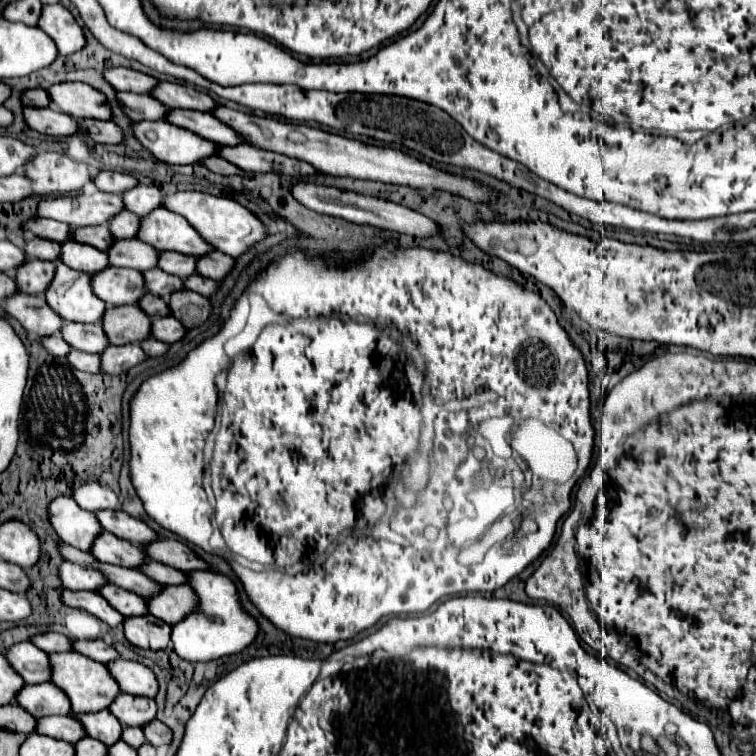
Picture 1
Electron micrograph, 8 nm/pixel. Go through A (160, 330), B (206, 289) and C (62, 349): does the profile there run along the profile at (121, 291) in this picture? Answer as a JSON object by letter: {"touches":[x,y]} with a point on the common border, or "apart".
{"A":"apart","B":"apart","C":"apart"}

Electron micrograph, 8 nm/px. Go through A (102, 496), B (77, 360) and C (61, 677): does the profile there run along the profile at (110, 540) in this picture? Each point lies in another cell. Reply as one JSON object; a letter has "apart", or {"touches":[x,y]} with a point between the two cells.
{"A":"apart","B":"apart","C":"apart"}

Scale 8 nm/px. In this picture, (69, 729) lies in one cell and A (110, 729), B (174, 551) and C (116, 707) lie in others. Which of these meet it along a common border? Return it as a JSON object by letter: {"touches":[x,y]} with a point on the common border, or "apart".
{"A":{"touches":[79,724]},"B":"apart","C":"apart"}

